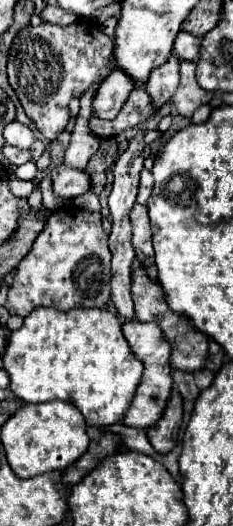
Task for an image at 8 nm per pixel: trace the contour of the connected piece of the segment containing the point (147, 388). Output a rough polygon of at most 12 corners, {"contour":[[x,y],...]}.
{"contour":[[150,321],[122,325],[144,375],[124,423],[152,427],[172,389],[170,353]]}

